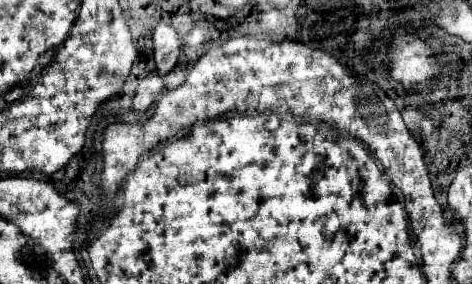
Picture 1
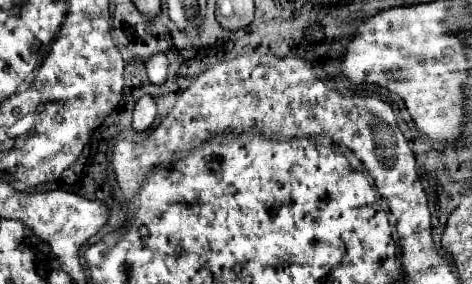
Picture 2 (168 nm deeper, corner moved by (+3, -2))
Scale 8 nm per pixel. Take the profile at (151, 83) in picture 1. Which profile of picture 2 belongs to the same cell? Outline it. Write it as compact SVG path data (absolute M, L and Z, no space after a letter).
M143 96L133 110L133 130L135 132L145 132L151 128L155 120L155 100L151 96Z

